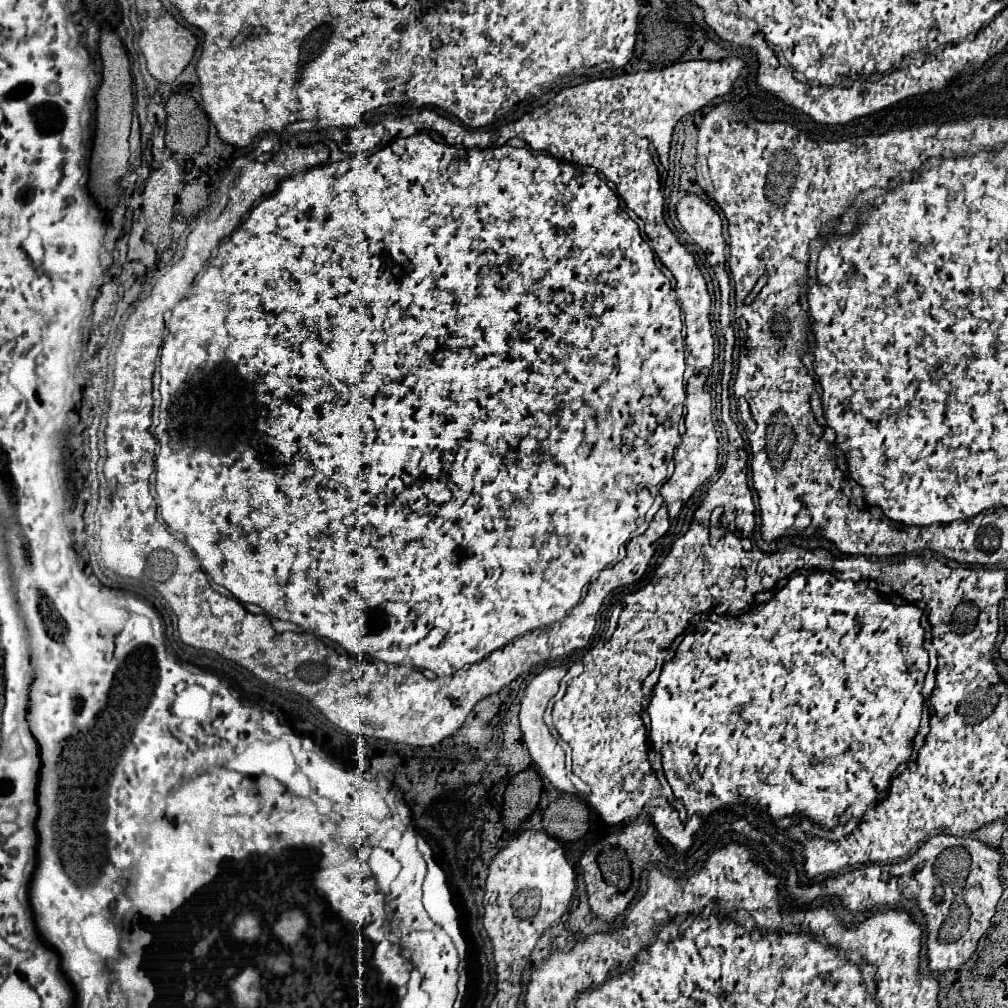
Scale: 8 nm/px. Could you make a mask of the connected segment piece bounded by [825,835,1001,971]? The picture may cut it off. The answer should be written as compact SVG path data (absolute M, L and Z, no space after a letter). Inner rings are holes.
M935 835L923 843L913 857L895 865L869 865L849 873L830 877L826 895L841 900L851 913L865 913L869 909L891 905L897 907L915 899L917 909L925 917L927 931L927 961L931 971L959 969L975 953L981 935L987 931L1001 897L999 883L999 853L973 837ZM943 881L943 899L935 899L935 889ZM949 897L949 899L947 899ZM947 901L947 903L943 903Z

